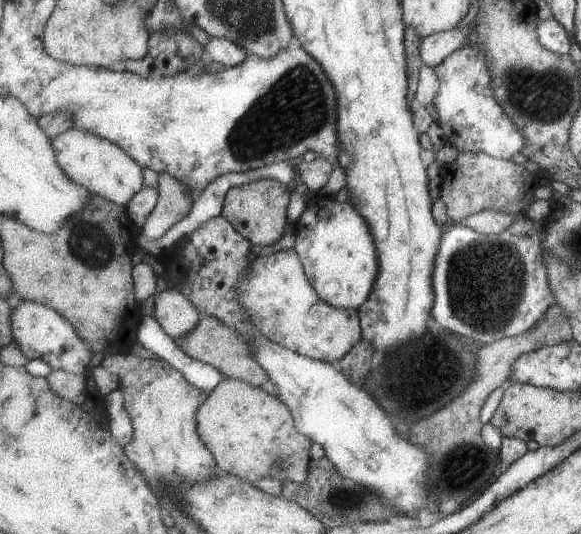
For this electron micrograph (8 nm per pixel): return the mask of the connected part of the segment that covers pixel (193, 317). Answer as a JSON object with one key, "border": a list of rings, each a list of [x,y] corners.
{"border":[[[167,287],[154,299],[153,315],[174,339],[183,338],[198,325],[202,313],[174,287]]]}

